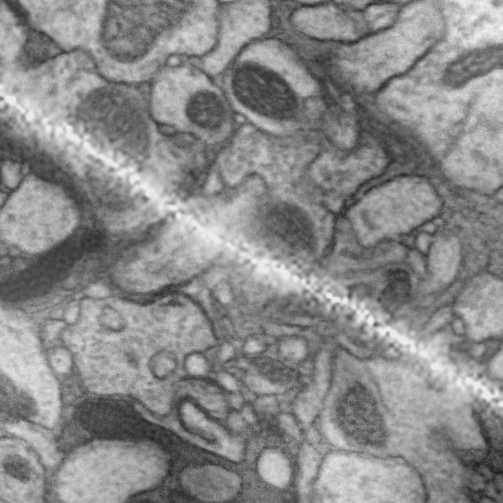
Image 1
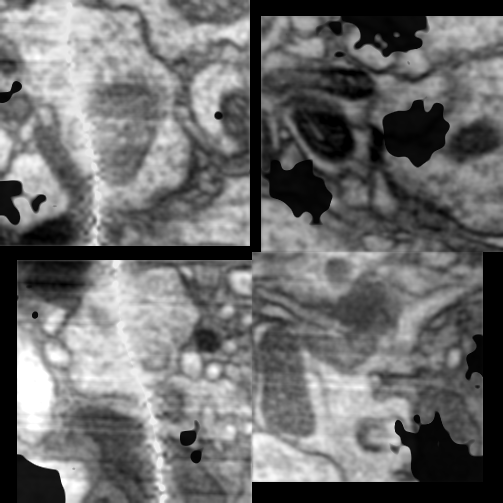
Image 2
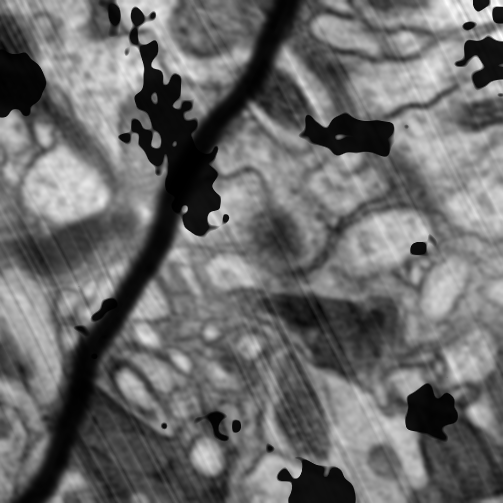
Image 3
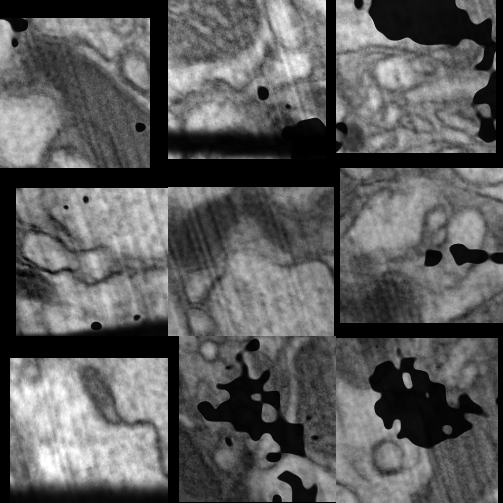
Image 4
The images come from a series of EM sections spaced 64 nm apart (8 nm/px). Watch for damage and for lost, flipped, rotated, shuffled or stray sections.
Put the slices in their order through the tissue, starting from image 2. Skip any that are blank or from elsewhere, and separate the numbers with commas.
2, 4, 3, 1

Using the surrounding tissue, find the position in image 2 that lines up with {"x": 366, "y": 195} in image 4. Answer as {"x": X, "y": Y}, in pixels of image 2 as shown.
{"x": 370, "y": 243}

